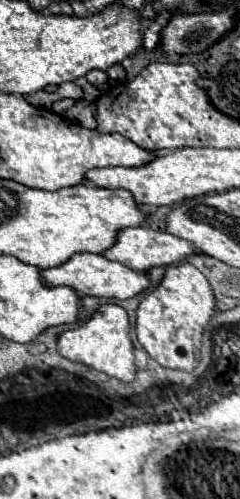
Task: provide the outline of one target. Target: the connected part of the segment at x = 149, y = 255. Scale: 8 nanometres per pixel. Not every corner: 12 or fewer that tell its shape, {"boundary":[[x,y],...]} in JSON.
{"boundary":[[146,226],[120,230],[106,258],[132,270],[184,262],[198,250]]}

